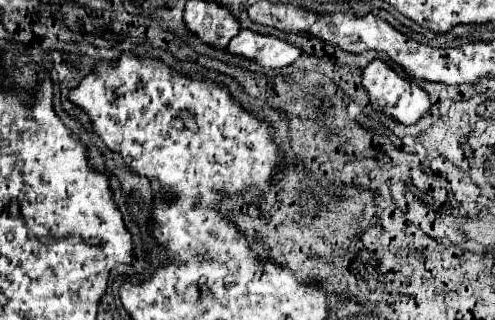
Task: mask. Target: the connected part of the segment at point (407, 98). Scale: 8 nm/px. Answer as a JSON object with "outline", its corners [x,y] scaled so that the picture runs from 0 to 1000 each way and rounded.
{"outline":[[[756,184],[739,203],[735,228],[731,228],[731,266],[747,297],[752,334],[776,347],[780,359],[792,359],[800,378],[808,378],[812,391],[832,391],[840,384],[865,341],[869,341],[869,297],[861,291],[861,278],[853,278],[848,266],[840,266],[836,253],[808,241],[780,191],[772,184]]]}

